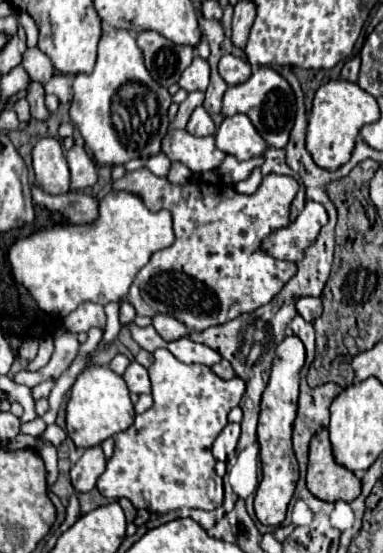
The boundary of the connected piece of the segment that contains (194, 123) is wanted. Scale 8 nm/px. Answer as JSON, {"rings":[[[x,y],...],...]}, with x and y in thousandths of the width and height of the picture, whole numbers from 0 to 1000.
{"rings":[[[530,193],[504,197],[504,204],[493,208],[493,219],[488,219],[488,237],[514,248],[535,248],[535,244],[561,241],[561,226]]]}

